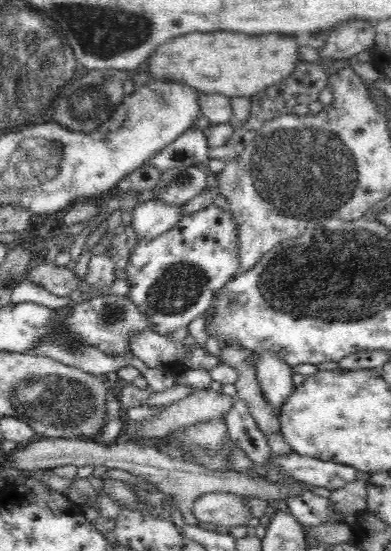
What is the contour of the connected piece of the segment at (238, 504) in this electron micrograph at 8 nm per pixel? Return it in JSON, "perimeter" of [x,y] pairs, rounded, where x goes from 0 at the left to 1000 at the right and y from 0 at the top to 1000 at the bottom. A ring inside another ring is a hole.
{"perimeter":[[[593,893],[514,898],[491,918],[509,949],[545,949],[581,962],[598,953],[627,953],[642,942],[627,900]]]}

